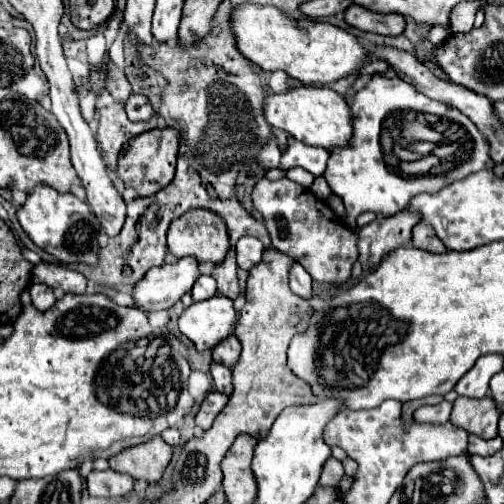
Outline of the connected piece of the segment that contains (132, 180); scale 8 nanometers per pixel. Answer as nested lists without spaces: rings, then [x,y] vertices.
[[[169,127],[145,131],[133,137],[123,147],[119,155],[119,163],[117,163],[117,175],[127,189],[135,189],[137,197],[149,197],[171,183],[175,173],[177,149],[179,149],[179,135],[175,135],[175,131],[171,131]]]

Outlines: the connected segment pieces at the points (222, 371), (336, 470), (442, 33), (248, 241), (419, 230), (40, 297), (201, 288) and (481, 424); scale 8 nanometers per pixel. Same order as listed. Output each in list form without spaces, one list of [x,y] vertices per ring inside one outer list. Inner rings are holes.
[[[213,363],[211,365],[211,377],[213,377],[213,385],[219,393],[225,393],[225,395],[231,395],[233,391],[233,383],[231,383],[231,369],[225,367],[225,365],[219,365],[219,363]]]
[[[331,457],[331,459],[327,459],[327,463],[323,467],[319,485],[323,485],[323,487],[337,487],[341,477],[343,477],[343,465],[341,465],[341,461]]]
[[[431,27],[431,29],[429,29],[429,33],[427,33],[427,39],[431,43],[437,45],[443,43],[449,35],[450,32],[448,32],[445,27]]]
[[[241,237],[241,239],[237,241],[235,249],[237,249],[237,265],[239,265],[241,269],[247,269],[247,271],[249,271],[255,263],[259,263],[259,259],[261,259],[261,255],[263,255],[263,251],[265,251],[263,243],[261,243],[259,239],[255,239],[255,237]]]
[[[419,223],[413,229],[413,239],[411,241],[417,249],[423,249],[423,251],[429,251],[429,253],[447,253],[447,247],[443,245],[443,241],[435,235],[433,227],[427,225],[427,223]]]
[[[31,285],[31,301],[39,311],[51,309],[51,305],[55,303],[53,289],[47,285]]]
[[[201,275],[201,277],[195,281],[195,285],[191,287],[193,301],[211,299],[215,293],[217,293],[217,285],[215,285],[215,279],[213,279],[211,275]]]
[[[489,395],[483,399],[457,397],[457,401],[453,403],[451,423],[465,429],[467,433],[479,435],[483,439],[491,439],[497,437],[499,415],[501,413]]]

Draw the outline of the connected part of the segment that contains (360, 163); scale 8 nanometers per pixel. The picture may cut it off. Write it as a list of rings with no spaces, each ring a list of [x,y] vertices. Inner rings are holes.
[[[375,73],[371,77],[369,85],[355,93],[353,103],[349,107],[351,107],[351,121],[353,121],[353,137],[349,139],[349,143],[345,147],[331,149],[331,157],[329,157],[323,177],[325,177],[327,185],[331,187],[331,191],[343,199],[345,209],[347,209],[345,223],[353,229],[355,229],[357,215],[363,211],[373,211],[377,215],[391,217],[391,215],[397,215],[399,211],[403,211],[409,205],[409,201],[419,193],[435,193],[453,181],[465,179],[471,173],[477,173],[481,169],[493,169],[493,163],[489,157],[489,145],[485,143],[483,133],[471,123],[469,117],[465,117],[455,107],[443,105],[439,101],[433,101],[433,99],[417,93],[409,83],[405,83],[399,77],[385,77],[385,75]],[[395,109],[437,117],[437,125],[445,125],[443,137],[447,137],[449,143],[461,145],[461,149],[467,151],[469,155],[459,165],[455,165],[453,169],[449,169],[443,175],[431,175],[431,173],[421,175],[421,177],[395,175],[393,169],[389,169],[389,165],[385,161],[387,147],[389,147],[389,145],[385,145],[385,141],[393,139],[393,143],[399,143],[399,139],[401,139],[395,131]]]

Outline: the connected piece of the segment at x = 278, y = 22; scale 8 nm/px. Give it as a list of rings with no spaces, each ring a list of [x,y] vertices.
[[[241,3],[231,9],[231,33],[239,53],[263,71],[285,71],[289,77],[303,85],[327,85],[331,81],[359,73],[369,61],[369,49],[357,43],[357,39],[331,25],[311,19],[289,19],[273,5]]]

